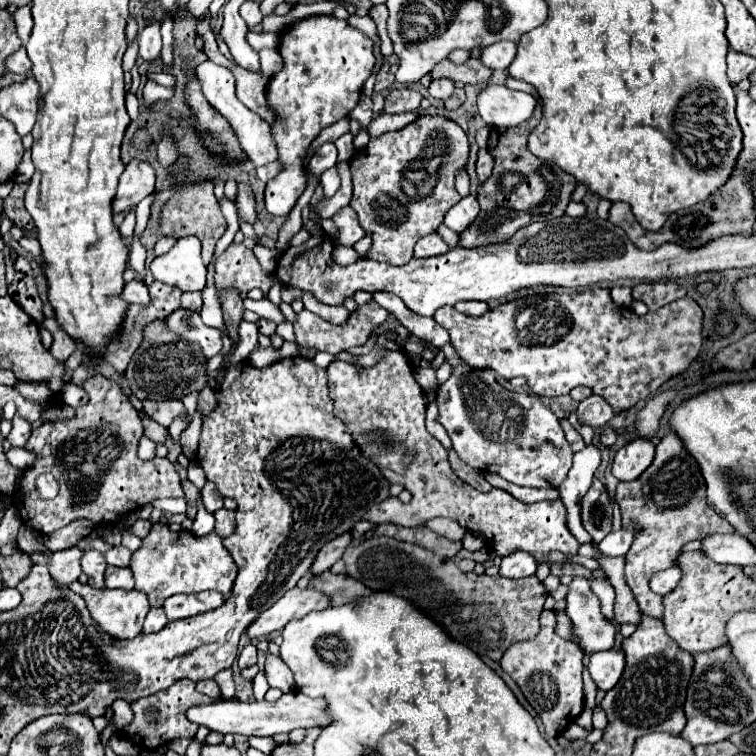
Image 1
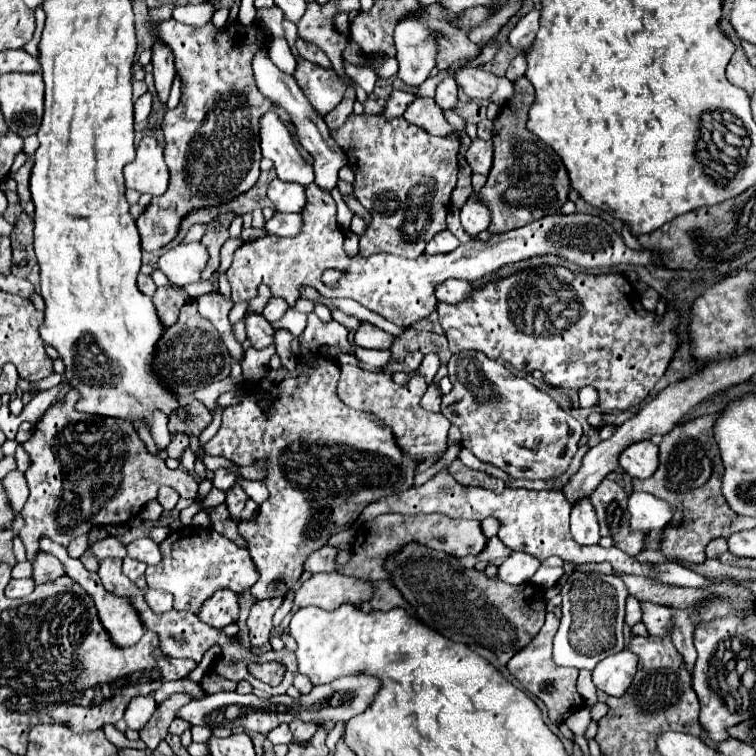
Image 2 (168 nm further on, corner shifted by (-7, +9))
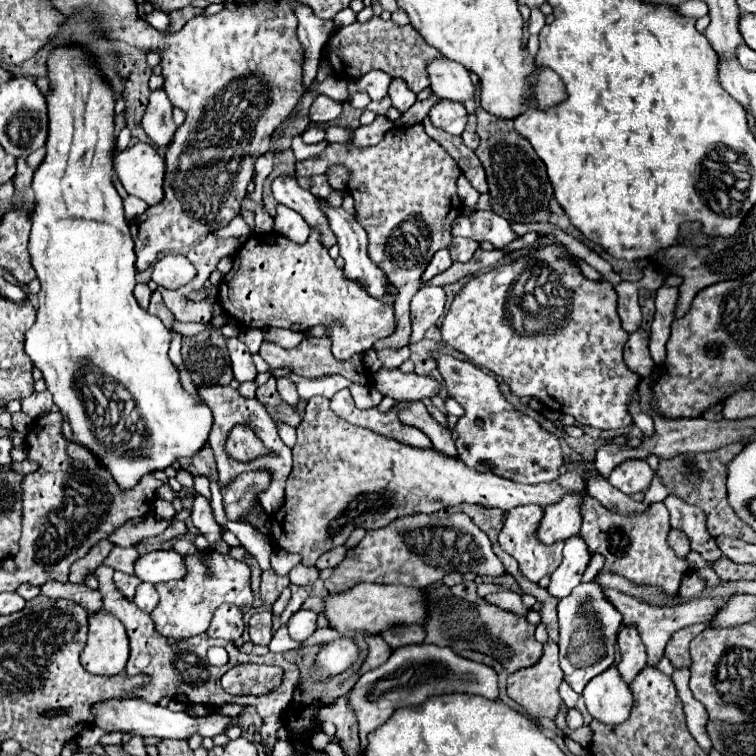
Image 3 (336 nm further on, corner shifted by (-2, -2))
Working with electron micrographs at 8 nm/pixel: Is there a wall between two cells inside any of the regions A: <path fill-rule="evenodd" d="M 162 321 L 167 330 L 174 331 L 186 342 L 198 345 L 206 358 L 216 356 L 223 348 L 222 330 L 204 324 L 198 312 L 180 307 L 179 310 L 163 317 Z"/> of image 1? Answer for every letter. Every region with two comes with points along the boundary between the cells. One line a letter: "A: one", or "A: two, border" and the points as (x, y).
A: one

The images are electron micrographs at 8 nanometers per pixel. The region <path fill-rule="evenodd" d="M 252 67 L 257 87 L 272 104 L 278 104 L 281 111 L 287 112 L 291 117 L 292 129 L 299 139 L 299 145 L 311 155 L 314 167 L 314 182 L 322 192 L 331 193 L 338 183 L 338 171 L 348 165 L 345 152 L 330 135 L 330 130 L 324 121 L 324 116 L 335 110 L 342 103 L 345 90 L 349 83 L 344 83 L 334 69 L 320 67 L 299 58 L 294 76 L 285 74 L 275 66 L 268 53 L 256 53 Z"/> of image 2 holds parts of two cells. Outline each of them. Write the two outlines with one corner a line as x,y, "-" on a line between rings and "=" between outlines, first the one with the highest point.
256,53
256,57
252,61
252,67
255,76
257,87
265,97
268,97
272,104
278,104
281,111
287,112
291,117
292,129
299,139
299,145
311,155
313,158
314,167
314,182
318,189
322,192
331,193
338,183
338,171
341,167
348,165
345,152
342,152
341,147
330,135
330,130
324,121
324,116
313,108
304,93
304,90
299,86
298,81
294,76
285,74
275,66
275,62
271,61
268,53
=
302,58
297,62
294,79
321,116
328,115
342,103
349,86
349,83
344,83
338,77
334,69
325,69

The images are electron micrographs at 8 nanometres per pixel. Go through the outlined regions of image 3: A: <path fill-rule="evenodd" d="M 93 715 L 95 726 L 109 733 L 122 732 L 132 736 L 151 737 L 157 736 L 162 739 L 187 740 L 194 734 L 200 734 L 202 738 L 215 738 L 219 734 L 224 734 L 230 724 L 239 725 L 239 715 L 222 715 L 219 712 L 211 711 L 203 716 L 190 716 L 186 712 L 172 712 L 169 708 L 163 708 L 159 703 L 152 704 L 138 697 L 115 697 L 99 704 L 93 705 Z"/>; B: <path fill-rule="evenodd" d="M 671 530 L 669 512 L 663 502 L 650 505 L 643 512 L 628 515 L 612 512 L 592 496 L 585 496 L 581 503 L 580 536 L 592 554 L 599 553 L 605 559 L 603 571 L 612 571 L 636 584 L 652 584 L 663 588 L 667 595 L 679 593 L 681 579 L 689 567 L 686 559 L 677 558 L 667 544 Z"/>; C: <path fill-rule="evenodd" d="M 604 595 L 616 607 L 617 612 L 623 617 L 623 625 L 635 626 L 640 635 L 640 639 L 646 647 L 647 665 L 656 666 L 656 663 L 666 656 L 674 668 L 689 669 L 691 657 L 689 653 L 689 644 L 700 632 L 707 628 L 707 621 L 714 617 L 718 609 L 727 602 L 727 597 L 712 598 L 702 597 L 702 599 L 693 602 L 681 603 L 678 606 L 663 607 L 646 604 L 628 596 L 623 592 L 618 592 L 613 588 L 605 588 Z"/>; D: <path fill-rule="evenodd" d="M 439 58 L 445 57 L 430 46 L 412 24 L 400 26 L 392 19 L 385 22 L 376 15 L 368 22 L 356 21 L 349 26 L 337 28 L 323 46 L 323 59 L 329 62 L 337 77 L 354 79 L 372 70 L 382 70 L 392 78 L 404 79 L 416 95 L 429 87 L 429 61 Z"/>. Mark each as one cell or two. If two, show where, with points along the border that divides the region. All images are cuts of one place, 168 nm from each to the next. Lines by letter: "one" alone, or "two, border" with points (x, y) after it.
A: one
B: one
C: two, border (705, 624), (699, 622), (677, 630), (665, 643), (664, 655)
D: one

